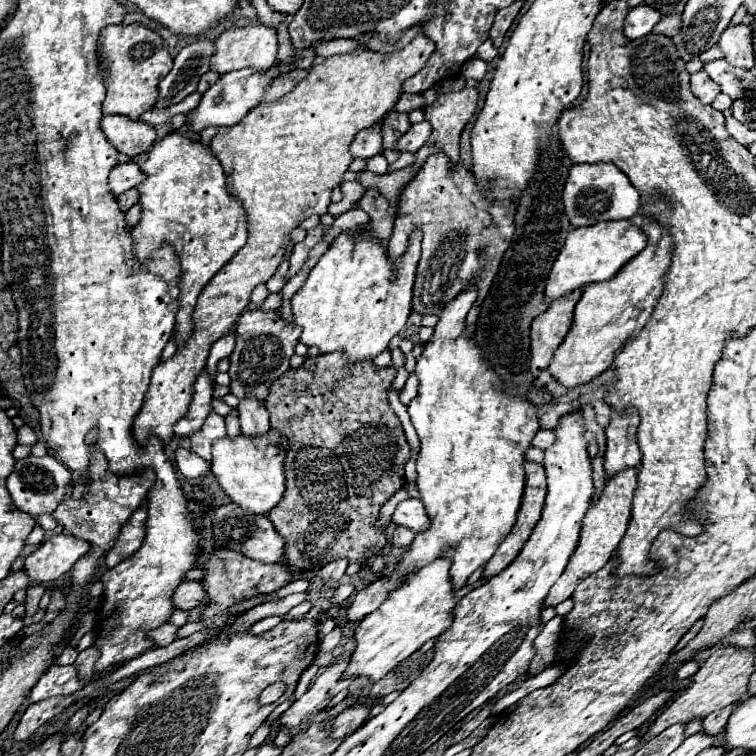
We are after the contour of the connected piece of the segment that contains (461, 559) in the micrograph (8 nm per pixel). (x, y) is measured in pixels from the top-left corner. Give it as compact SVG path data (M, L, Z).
M470 284L468 290L462 290L454 300L450 300L450 304L446 304L446 308L442 308L438 324L434 326L434 334L424 344L424 352L418 358L414 370L420 384L416 398L408 404L408 414L422 444L420 456L416 460L418 490L428 510L432 526L426 532L416 534L414 542L410 544L410 550L402 554L402 562L390 576L378 578L374 584L352 596L354 602L346 608L346 616L350 622L356 622L374 612L388 598L390 590L394 590L410 572L422 568L424 564L436 560L438 556L452 560L450 568L452 584L454 588L462 588L468 576L494 556L500 542L510 534L512 526L516 524L516 514L526 484L526 474L522 464L524 464L524 454L534 434L540 428L538 412L528 398L512 396L506 392L504 382L484 360L478 342L468 334L466 314L474 304L476 296L478 296L476 286Z

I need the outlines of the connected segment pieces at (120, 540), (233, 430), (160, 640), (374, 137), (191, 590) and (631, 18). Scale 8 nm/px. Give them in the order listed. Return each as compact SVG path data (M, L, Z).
M140 506L130 520L122 526L120 536L116 538L112 550L104 556L106 566L114 568L116 564L120 564L122 560L128 560L140 546L144 540L144 520L146 520L146 506Z
M232 408L232 412L226 416L226 428L228 428L228 436L236 438L240 434L240 424L238 424L238 410Z
M166 622L166 624L162 624L162 626L154 628L154 630L150 630L146 636L154 642L154 646L168 646L170 642L174 642L176 632L178 632L178 628L176 628L174 624Z
M382 122L358 132L350 146L350 152L356 158L372 158L374 154L380 154L382 150L384 150L382 148Z
M182 582L172 594L172 604L180 610L190 612L190 610L202 606L204 598L206 598L206 592L200 582Z
M636 6L628 12L624 20L624 34L628 40L638 40L652 32L652 28L658 24L662 14L658 14L650 6Z

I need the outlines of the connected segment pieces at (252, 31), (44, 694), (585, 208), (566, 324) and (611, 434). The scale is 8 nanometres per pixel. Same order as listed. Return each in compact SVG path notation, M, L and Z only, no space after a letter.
M260 20L242 28L230 28L216 40L216 52L212 56L212 70L226 74L244 66L254 66L258 72L268 70L278 52L276 30Z
M52 664L44 674L42 678L36 682L36 686L30 690L28 694L28 704L34 704L34 702L40 702L40 700L46 700L46 698L52 698L52 696L70 696L78 690L82 690L86 684L78 680L78 670L76 666L58 666L58 664Z
M608 162L574 164L564 184L562 198L566 206L566 216L572 226L590 226L600 220L632 218L640 210L640 192L632 186L632 182L622 170Z
M570 292L570 296L562 296L562 300L554 300L546 312L542 312L532 322L530 334L530 374L538 376L544 368L548 368L554 350L562 344L566 332L570 330L574 306L580 300L582 292Z
M628 410L626 414L612 412L612 422L606 428L606 458L604 458L604 470L606 474L616 474L618 470L626 468L638 468L640 466L640 448L638 448L638 414Z

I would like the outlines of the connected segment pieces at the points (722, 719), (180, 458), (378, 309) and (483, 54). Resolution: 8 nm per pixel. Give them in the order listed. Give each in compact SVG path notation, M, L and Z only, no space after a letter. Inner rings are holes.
M730 704L730 706L722 708L722 710L716 710L716 712L708 714L708 716L702 720L702 732L708 734L708 736L720 734L720 732L724 730L724 726L726 726L732 710L734 710L734 706L736 706L736 704Z
M184 448L176 450L176 466L186 478L198 478L198 476L206 474L210 468L208 462L204 462L200 456L196 456L194 452L184 450Z
M368 226L342 232L324 256L310 270L302 288L292 296L294 322L302 328L300 342L318 346L320 352L344 352L350 364L360 358L372 360L388 348L392 336L404 328L410 302L414 274L420 260L422 232L416 228L408 238L406 252L390 260L378 238L370 236Z
M488 38L480 48L478 48L478 52L476 52L476 56L478 58L482 58L482 60L486 60L486 62L492 62L496 56L498 56L498 50L494 48L494 44L492 44L492 40Z

